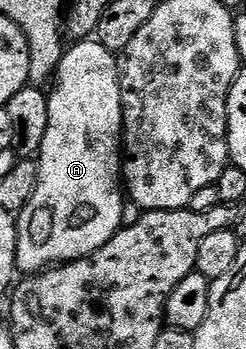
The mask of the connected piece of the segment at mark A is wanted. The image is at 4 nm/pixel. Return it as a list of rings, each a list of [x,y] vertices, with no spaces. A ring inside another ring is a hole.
[[[90,38],[72,45],[73,49],[66,51],[61,57],[61,65],[57,67],[55,79],[51,84],[49,98],[49,117],[47,118],[47,138],[43,138],[43,146],[39,153],[39,182],[35,186],[35,194],[31,194],[31,202],[21,212],[16,213],[17,221],[17,268],[25,274],[36,274],[45,271],[59,264],[67,264],[71,260],[78,260],[84,256],[90,256],[95,250],[99,250],[103,245],[120,232],[122,226],[123,206],[126,204],[126,197],[123,195],[123,133],[121,123],[123,122],[123,110],[121,109],[121,87],[117,77],[118,57],[114,53],[108,52],[96,39]]]

